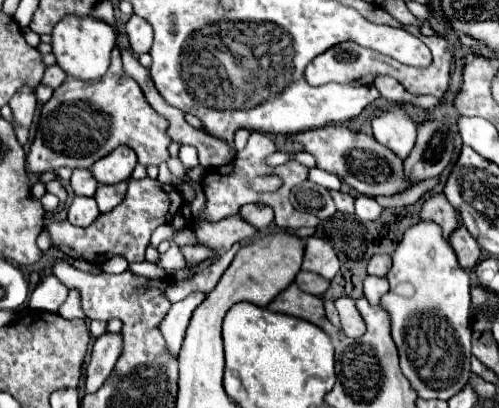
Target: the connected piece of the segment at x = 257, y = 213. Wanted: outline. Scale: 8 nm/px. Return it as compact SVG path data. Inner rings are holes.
M247 204L241 208L241 218L245 218L249 224L257 226L257 230L265 232L273 226L273 208L265 204Z

